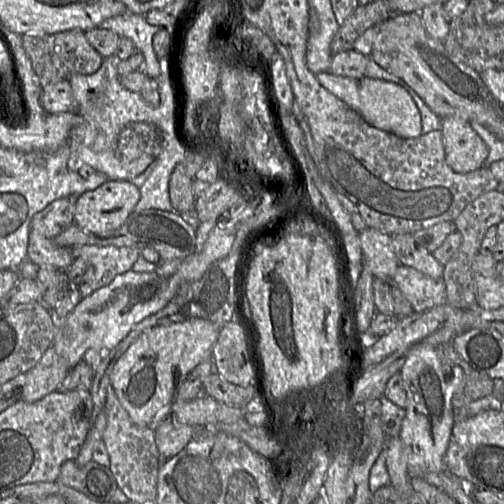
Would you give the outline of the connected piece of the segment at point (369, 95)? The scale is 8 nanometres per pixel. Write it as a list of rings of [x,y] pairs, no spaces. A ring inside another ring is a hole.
[[[330,72],[316,74],[316,77],[324,88],[360,114],[371,126],[401,138],[415,138],[422,134],[420,111],[404,87],[385,80],[365,76],[351,78],[334,75]]]

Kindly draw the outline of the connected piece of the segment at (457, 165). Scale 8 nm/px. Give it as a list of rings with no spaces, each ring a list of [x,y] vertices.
[[[455,116],[444,117],[440,129],[445,161],[452,170],[465,174],[484,166],[487,146],[468,120]]]

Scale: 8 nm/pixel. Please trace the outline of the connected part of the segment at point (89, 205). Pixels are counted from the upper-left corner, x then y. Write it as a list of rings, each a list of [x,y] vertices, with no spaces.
[[[108,180],[75,198],[74,224],[91,233],[108,233],[120,228],[134,211],[140,189],[129,180]]]

